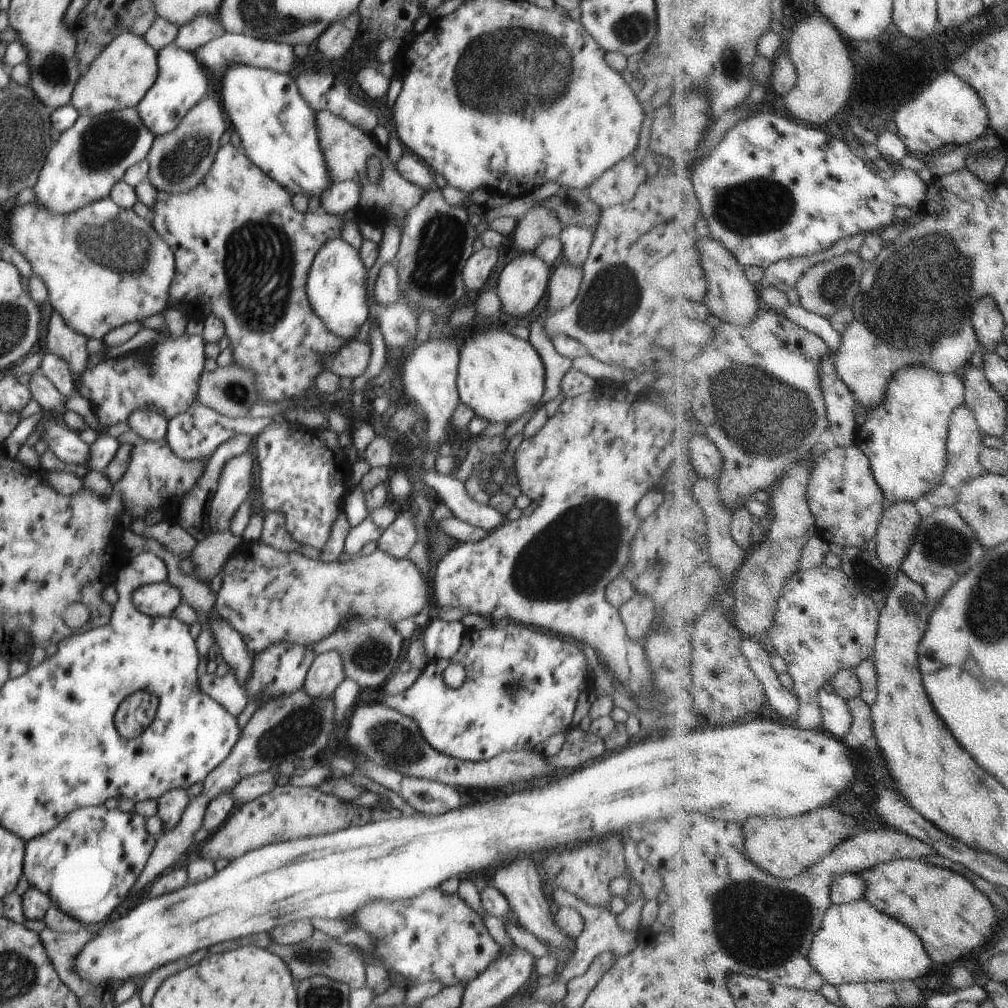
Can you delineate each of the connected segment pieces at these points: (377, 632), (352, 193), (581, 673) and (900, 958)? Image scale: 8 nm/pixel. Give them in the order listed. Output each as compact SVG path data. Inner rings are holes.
M372 619L367 623L358 623L356 620L342 625L310 648L315 655L337 650L343 660L346 678L357 682L364 693L367 688L382 686L397 671L396 660L402 650L403 639L387 620Z
M340 181L328 185L321 194L321 210L329 215L344 215L359 203L361 186L356 181Z
M509 622L506 628L485 627L482 630L466 629L464 638L462 638L462 644L454 656L451 656L449 659L437 658L430 660L416 679L416 682L408 690L397 695L385 694L382 702L386 706L396 709L400 714L413 718L417 722L422 736L429 742L430 746L434 747L434 750L463 761L476 762L489 761L491 758L506 751L540 750L547 738L550 738L552 735L568 732L581 694L585 691L590 692L591 688L592 680L589 674L589 665L580 645L562 636L537 630L530 625ZM452 663L461 664L466 673L465 681L460 688L449 687L443 679L443 672Z
M866 898L853 903L832 905L821 932L814 939L810 958L812 964L838 988L854 983L916 980L930 974L934 966L932 955L928 954L922 938L916 934L916 931L894 915L881 911Z

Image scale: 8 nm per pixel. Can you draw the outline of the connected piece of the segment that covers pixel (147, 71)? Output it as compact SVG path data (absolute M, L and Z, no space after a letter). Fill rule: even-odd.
M124 31L116 35L77 80L71 96L71 105L79 115L96 116L120 109L136 107L156 82L158 74L157 51L140 35Z

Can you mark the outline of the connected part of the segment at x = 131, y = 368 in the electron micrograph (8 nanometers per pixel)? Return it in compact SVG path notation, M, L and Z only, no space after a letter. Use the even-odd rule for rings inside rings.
M183 333L178 338L173 335L165 334L162 342L145 344L139 350L140 353L146 353L145 359L140 353L128 353L123 357L116 357L114 360L99 360L93 368L86 367L76 378L75 388L86 400L91 401L94 406L94 412L103 427L118 424L118 422L127 422L130 415L135 410L147 410L159 412L170 420L177 414L185 413L197 401L199 382L204 372L204 346L205 342L201 335L187 335Z

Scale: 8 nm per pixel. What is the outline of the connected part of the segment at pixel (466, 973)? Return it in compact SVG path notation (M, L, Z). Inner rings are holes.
M440 888L426 890L412 900L368 902L350 916L350 922L354 928L362 928L372 938L372 952L361 956L366 967L371 964L381 966L384 973L389 975L390 972L394 972L416 985L432 980L441 982L443 989L454 985L468 985L478 974L482 974L497 961L503 950L488 933L481 914L466 902L462 902L456 894L444 894Z

